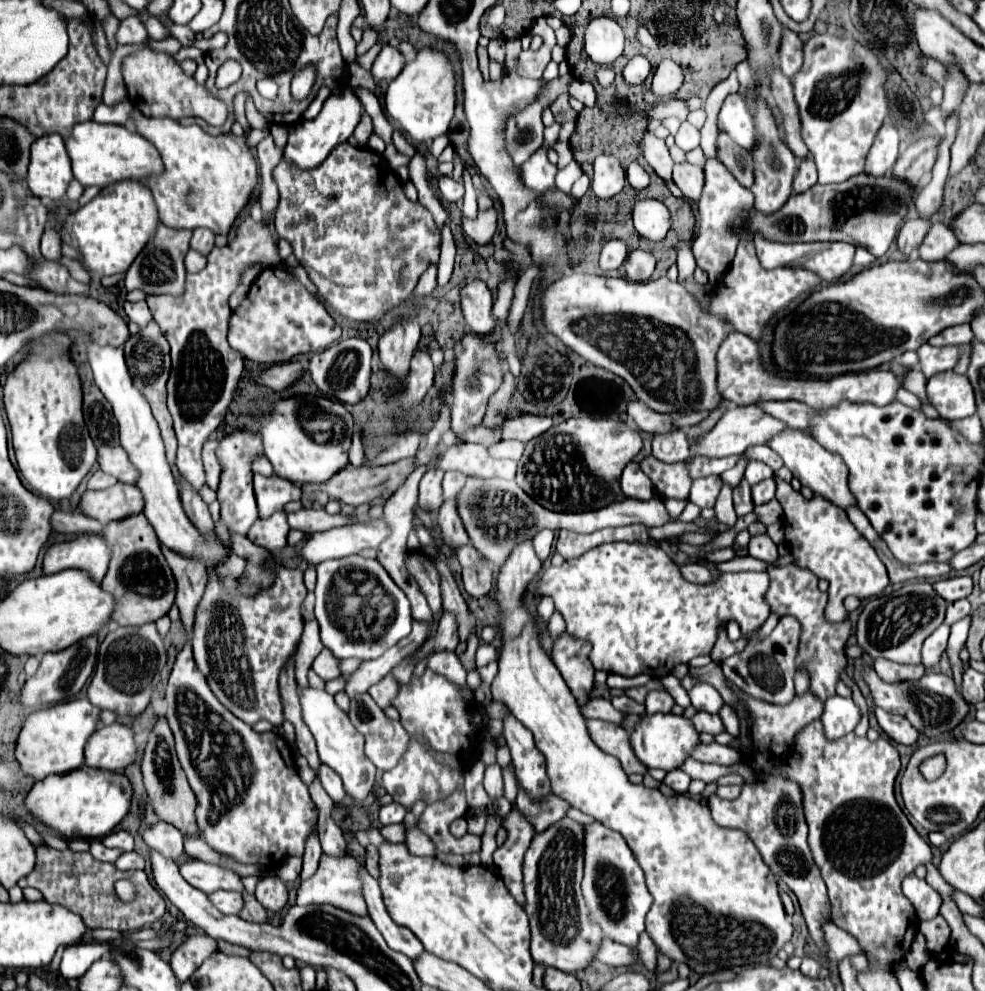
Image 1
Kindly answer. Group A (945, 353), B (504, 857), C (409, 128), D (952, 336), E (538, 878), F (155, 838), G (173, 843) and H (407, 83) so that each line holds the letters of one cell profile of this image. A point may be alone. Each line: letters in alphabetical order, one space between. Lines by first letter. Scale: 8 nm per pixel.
A
B
C H
D
E
F G

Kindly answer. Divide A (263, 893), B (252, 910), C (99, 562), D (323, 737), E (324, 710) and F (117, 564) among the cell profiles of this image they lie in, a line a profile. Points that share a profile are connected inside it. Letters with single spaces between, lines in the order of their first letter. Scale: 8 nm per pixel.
A
B
C
D E
F

